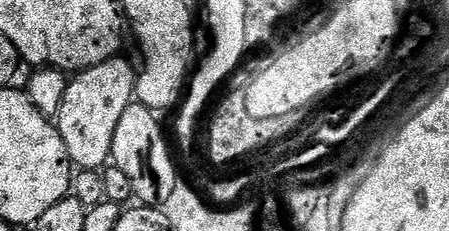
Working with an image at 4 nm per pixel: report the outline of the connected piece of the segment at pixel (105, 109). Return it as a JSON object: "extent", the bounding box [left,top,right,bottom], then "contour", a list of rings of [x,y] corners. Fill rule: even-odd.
{"extent":[56,54,136,170],"contour":[[[119,54],[111,60],[105,60],[96,66],[86,68],[67,83],[64,98],[60,102],[60,110],[56,117],[56,127],[60,138],[64,138],[64,150],[68,150],[68,158],[75,169],[101,170],[107,167],[108,161],[111,159],[110,151],[112,150],[112,138],[116,138],[116,126],[120,122],[124,110],[128,110],[128,106],[135,103],[136,100],[136,68],[134,64],[130,65],[124,56]]]}

